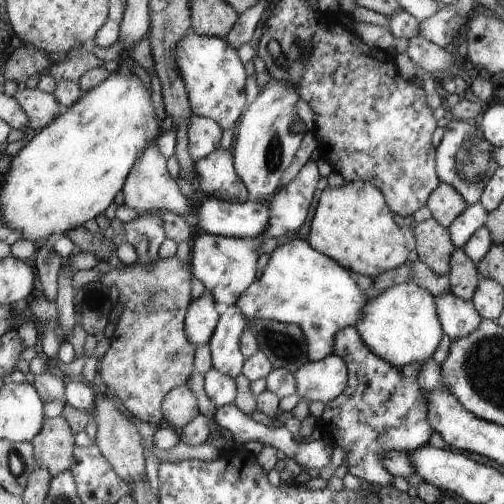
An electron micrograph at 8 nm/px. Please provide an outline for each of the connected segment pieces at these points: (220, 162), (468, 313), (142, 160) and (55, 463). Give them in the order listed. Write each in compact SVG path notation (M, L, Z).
M220 146L207 157L198 159L194 166L198 184L208 197L230 202L250 200L247 186L235 170L231 149L223 149Z
M451 291L438 295L436 304L443 330L451 339L469 335L478 328L483 319L471 300L462 300Z
M152 141L147 149L143 150L142 156L135 162L135 166L128 173L122 192L124 194L124 204L137 210L138 212L148 213L152 209L166 209L176 214L190 219L195 227L196 208L190 206L186 196L180 191L175 179L170 177L166 169L167 159L158 151L156 141Z
M62 415L44 420L43 428L31 440L36 462L47 468L51 476L71 468L74 456L74 434L70 423Z

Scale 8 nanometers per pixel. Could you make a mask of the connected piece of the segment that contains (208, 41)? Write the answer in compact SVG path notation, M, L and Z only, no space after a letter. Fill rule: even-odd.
M191 31L177 42L175 59L193 114L215 119L223 129L234 128L242 110L246 109L244 84L248 78L234 47L224 39Z

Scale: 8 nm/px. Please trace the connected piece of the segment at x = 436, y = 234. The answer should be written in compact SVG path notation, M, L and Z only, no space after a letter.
M431 217L416 225L414 236L419 260L436 274L447 275L451 270L451 257L457 249L447 227Z

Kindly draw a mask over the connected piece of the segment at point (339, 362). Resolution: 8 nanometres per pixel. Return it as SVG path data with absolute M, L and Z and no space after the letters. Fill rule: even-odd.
M332 353L324 360L310 361L294 373L296 394L313 402L334 401L347 388L349 370L344 358Z

